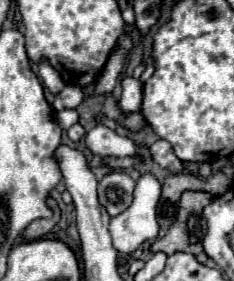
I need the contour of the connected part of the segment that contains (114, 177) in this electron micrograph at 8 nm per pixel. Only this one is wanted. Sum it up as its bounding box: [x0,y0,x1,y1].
[98,171,136,217]

